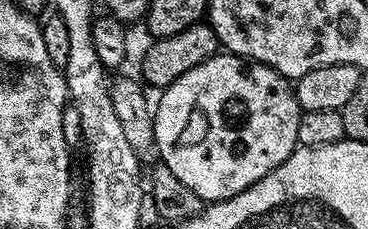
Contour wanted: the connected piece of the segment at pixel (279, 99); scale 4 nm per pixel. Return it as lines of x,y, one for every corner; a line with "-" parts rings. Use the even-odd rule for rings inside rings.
220,52
209,60
189,68
162,91
159,107
154,107
155,149
169,172
189,188
204,204
229,200
245,188
257,184
261,176
273,172
299,146
297,124
299,101
295,87
273,68
251,62
236,54

